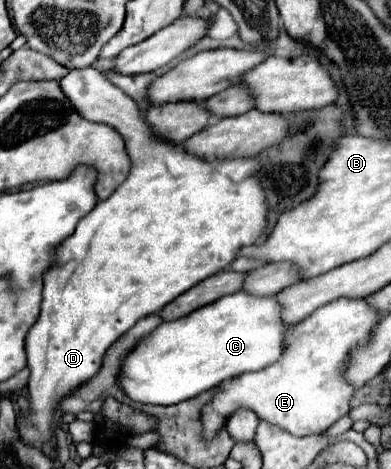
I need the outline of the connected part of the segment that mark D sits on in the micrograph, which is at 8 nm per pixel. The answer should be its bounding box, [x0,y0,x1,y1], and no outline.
[17,66,269,444]

